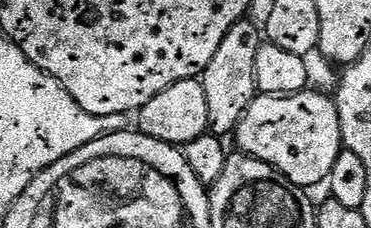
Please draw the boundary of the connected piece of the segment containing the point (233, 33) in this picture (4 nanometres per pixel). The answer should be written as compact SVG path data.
M247 18L240 21L228 34L224 34L224 42L216 49L212 62L201 74L204 86L204 98L208 98L208 129L216 136L229 137L244 118L248 106L259 95L256 86L256 50L264 43L264 32Z

